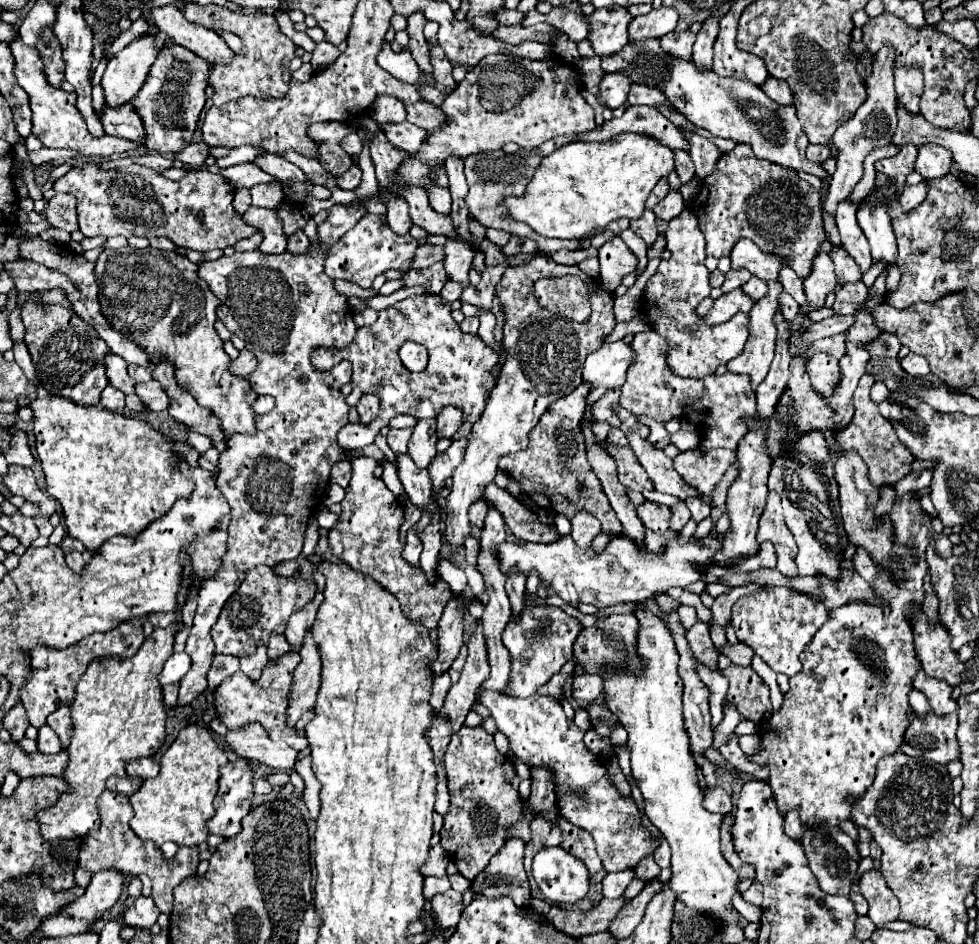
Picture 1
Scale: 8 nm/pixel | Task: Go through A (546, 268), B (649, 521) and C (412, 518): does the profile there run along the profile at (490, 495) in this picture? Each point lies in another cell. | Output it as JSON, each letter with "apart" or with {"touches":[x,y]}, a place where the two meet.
{"A":{"touches":[485,488]},"B":"apart","C":"apart"}

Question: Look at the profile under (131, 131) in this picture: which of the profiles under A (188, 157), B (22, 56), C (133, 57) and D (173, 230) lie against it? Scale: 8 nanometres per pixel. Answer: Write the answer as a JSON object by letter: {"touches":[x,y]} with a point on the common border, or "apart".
{"A":"apart","B":{"touches":[123,138]},"C":{"touches":[116,107]},"D":"apart"}

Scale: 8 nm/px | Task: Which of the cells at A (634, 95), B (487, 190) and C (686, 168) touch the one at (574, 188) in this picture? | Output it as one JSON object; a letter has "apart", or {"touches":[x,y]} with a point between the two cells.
{"A":"apart","B":{"touches":[524,221]},"C":{"touches":[674,160]}}

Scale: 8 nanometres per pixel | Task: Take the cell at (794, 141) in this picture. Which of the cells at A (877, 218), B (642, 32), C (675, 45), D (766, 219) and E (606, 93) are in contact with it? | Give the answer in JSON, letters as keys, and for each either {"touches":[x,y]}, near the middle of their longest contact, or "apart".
{"A":"apart","B":{"touches":[644,39]},"C":{"touches":[671,54]},"D":{"touches":[765,159]},"E":{"touches":[621,73]}}

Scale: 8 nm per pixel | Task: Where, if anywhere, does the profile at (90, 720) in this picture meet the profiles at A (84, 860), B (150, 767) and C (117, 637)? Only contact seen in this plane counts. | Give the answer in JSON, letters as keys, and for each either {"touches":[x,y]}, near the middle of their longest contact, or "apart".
{"A":{"touches":[99,817]},"B":{"touches":[135,758]},"C":{"touches":[100,659]}}

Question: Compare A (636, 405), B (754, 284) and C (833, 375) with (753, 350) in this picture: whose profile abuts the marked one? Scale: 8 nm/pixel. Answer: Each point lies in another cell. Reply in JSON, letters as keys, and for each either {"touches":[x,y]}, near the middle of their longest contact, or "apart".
{"A":{"touches":[743,374]},"B":{"touches":[765,294]},"C":"apart"}

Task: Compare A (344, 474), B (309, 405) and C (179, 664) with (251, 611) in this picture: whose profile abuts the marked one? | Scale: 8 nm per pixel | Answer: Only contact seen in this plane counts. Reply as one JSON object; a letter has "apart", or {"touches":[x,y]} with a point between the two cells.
{"A":"apart","B":{"touches":[228,599]},"C":"apart"}

